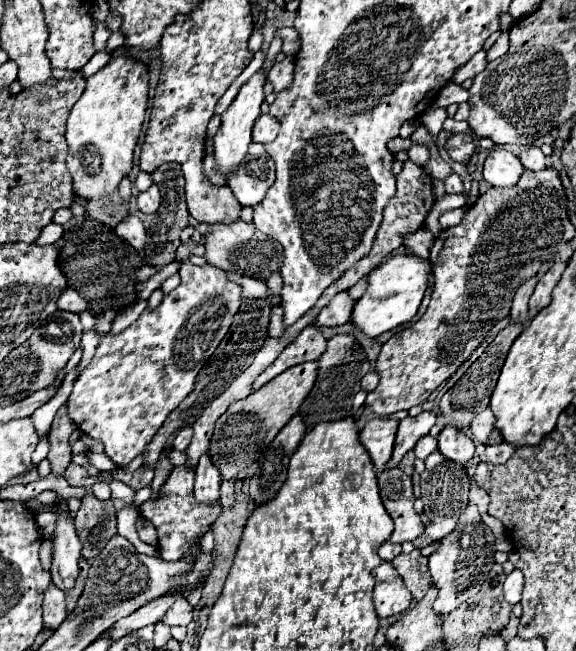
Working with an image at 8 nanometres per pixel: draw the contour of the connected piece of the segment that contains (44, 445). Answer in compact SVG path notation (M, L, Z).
M43 436L43 438L39 438L39 444L33 452L33 464L39 464L47 456L47 452L49 452L49 438Z

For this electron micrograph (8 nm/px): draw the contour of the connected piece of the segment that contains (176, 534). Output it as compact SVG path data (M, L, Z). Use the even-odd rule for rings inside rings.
M187 466L173 468L173 472L167 478L161 494L149 498L139 508L141 516L145 516L157 528L157 534L159 534L159 554L161 554L163 560L169 560L169 562L181 560L185 556L185 552L191 548L191 542L199 534L207 532L211 528L211 524L217 520L217 516L221 514L221 504L219 502L213 504L213 506L195 504L193 480L195 480L195 474L193 474L193 470L187 470Z

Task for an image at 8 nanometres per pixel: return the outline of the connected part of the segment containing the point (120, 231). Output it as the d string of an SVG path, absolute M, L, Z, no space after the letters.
M130 215L115 227L115 233L138 251L145 248L147 232L143 222L137 216Z

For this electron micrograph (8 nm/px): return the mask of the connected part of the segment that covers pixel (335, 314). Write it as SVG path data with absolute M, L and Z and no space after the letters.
M347 290L335 294L331 298L331 302L319 312L317 316L317 326L339 326L339 324L345 324L349 318L351 318L351 312L353 312L353 306L355 306L355 300L349 296Z

